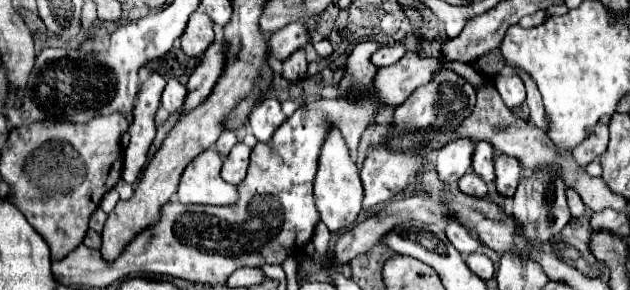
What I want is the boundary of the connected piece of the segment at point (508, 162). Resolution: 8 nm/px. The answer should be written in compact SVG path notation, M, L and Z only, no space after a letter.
M508 155L496 157L496 189L498 193L512 197L520 181L520 161Z

